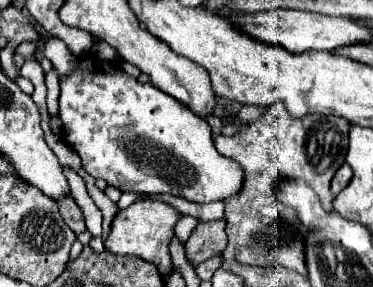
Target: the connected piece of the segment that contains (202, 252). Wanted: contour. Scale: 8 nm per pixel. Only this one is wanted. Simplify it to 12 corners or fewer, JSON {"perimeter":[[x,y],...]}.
{"perimeter":[[225,219],[199,223],[185,243],[195,265],[227,247]]}

